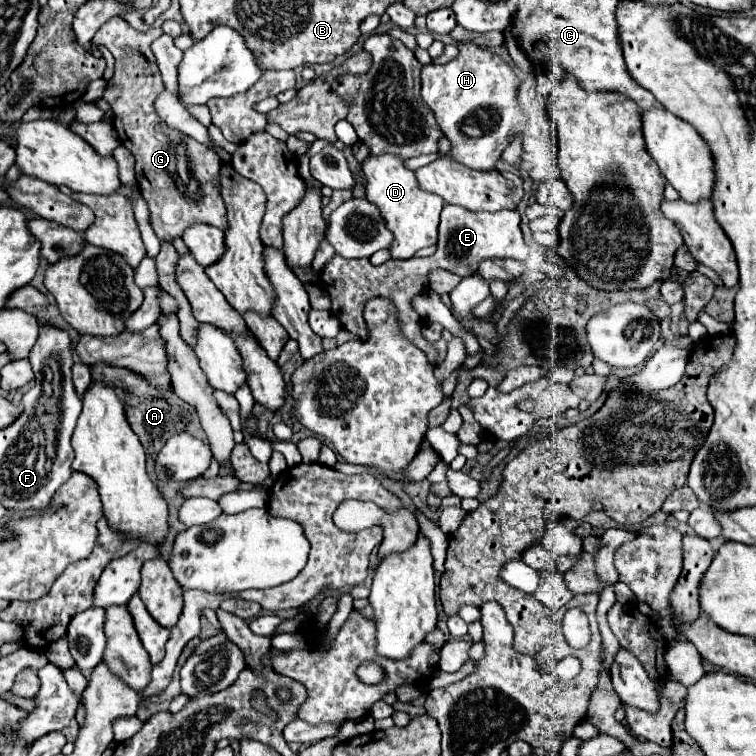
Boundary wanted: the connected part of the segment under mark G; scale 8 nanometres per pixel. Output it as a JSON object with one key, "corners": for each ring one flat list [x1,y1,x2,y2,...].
{"corners":[[121,17,109,19,95,33,93,43,105,45,115,59,111,87,107,87,103,99,113,109,113,127,117,129,123,145,135,157,135,171,141,195,149,203,151,225,159,239,171,241,181,235,191,223,209,223,223,229,223,199,219,195,219,167,221,159,189,135,169,127,155,111,155,99,165,89,161,73,157,69,155,57,151,53,151,43,161,35,161,31,151,29,147,33,135,31]]}

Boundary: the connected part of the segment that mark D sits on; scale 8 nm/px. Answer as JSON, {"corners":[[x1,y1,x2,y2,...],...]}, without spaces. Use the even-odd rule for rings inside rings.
{"corners":[[391,155,367,157,363,161,363,173,367,179,367,187,365,187,367,201,379,207,387,229,395,237,389,247,393,259,409,259,419,249,437,243,437,227,439,227,439,213,443,209,443,199,419,191,415,173,405,169,403,159]]}

